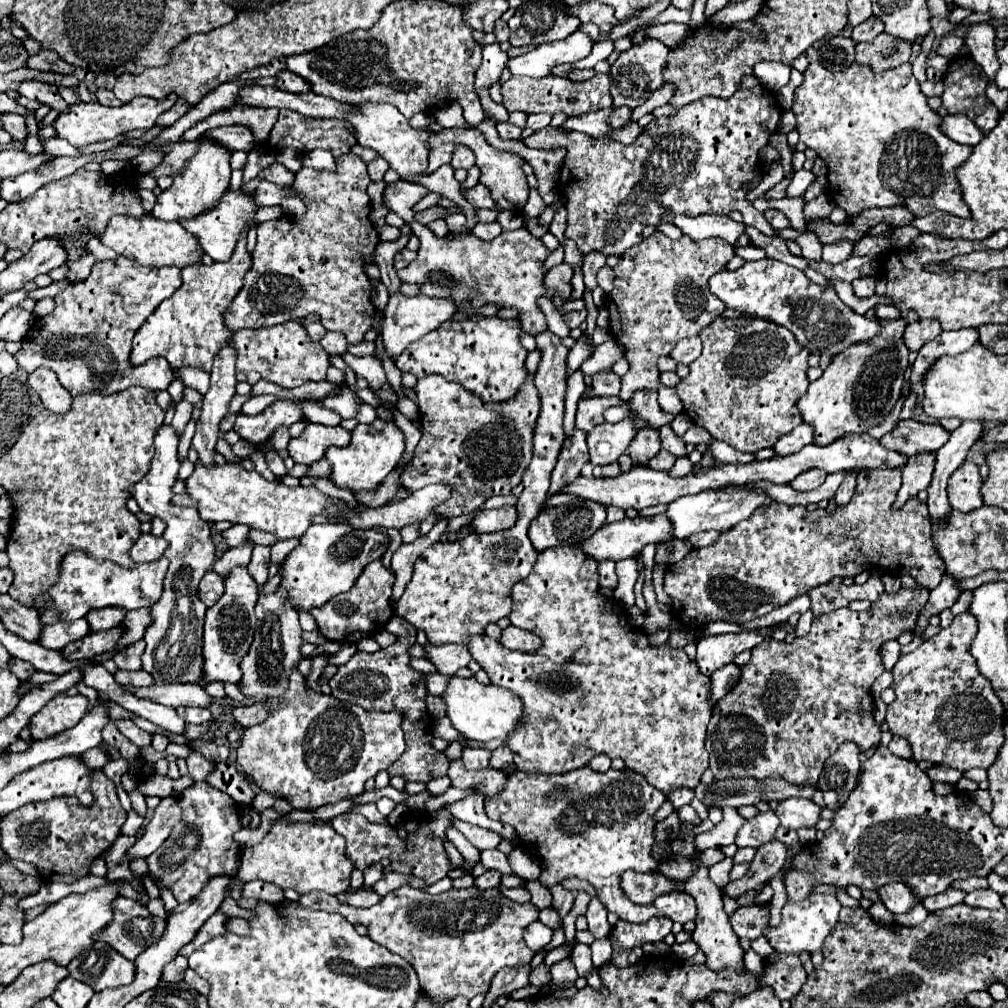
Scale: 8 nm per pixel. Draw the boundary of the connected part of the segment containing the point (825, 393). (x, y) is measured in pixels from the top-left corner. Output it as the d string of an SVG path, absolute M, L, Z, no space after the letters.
M897 318L897 320L881 320L881 322L883 322L883 334L879 334L879 338L873 338L871 342L861 342L859 346L851 346L851 350L847 350L847 354L839 354L839 358L831 360L831 364L823 372L823 376L809 384L807 396L803 396L797 402L803 422L813 428L813 442L817 446L827 446L827 444L843 438L845 434L867 432L869 428L881 424L885 420L885 416L893 410L895 402L899 400L903 372L907 368L907 356L909 356L907 346L903 346L903 342L901 342L907 320Z

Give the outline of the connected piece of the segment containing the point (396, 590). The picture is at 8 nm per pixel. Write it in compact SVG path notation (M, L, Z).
M443 518L443 520L437 520L435 526L431 528L431 532L427 536L421 536L417 538L415 542L411 544L401 544L395 554L393 554L393 560L391 560L391 566L395 570L395 586L393 586L393 598L399 598L405 590L405 584L411 580L413 576L413 564L415 560L421 556L421 554L431 545L439 542L439 538L445 534L449 526L449 518Z

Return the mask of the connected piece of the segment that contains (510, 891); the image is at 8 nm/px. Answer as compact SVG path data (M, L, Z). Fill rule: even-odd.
M499 886L499 892L515 902L529 902L531 900L531 894L527 892L527 888L503 888L503 886Z

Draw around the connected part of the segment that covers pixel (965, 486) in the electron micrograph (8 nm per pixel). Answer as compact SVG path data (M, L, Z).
M965 462L963 466L959 466L959 470L955 470L947 486L951 508L959 512L971 512L981 508L983 506L981 486L983 486L983 480L975 464Z

